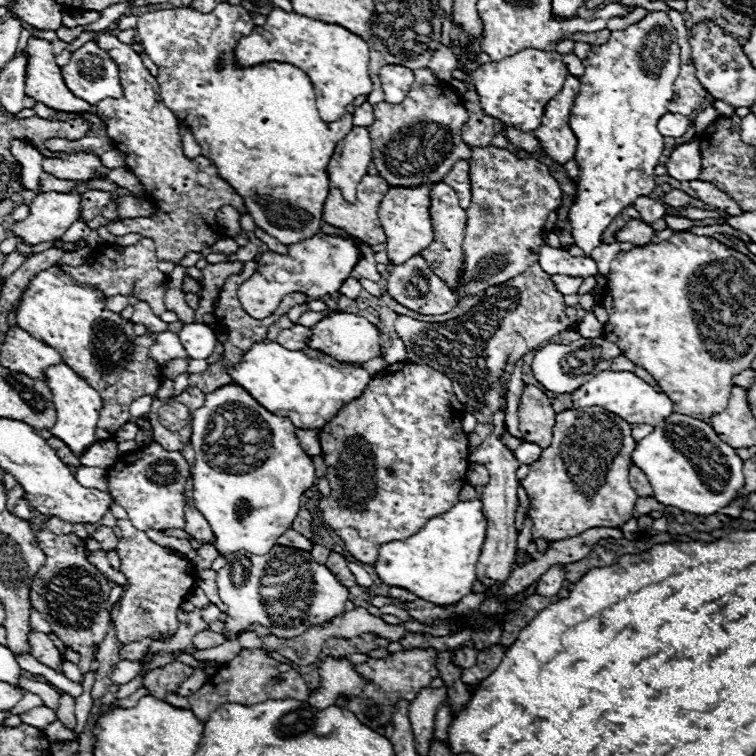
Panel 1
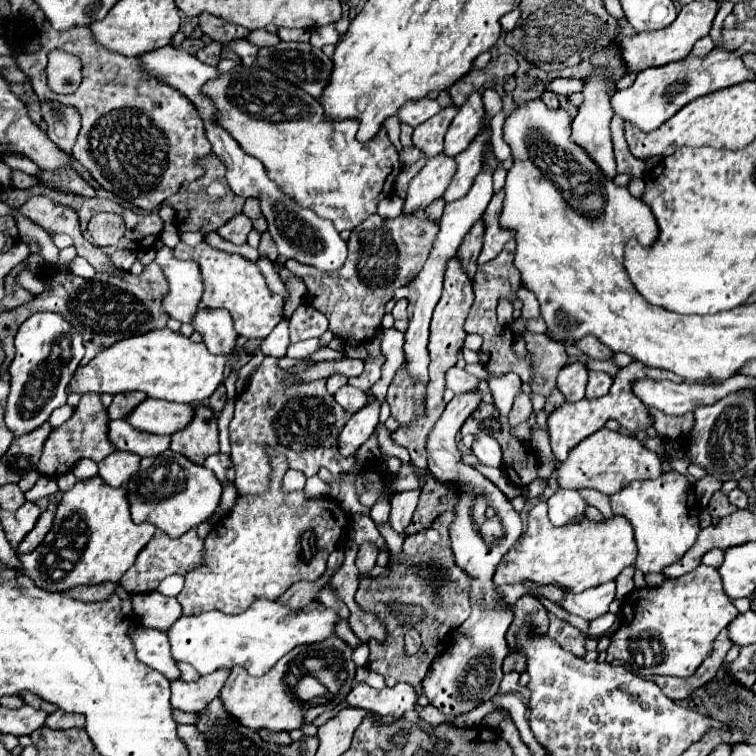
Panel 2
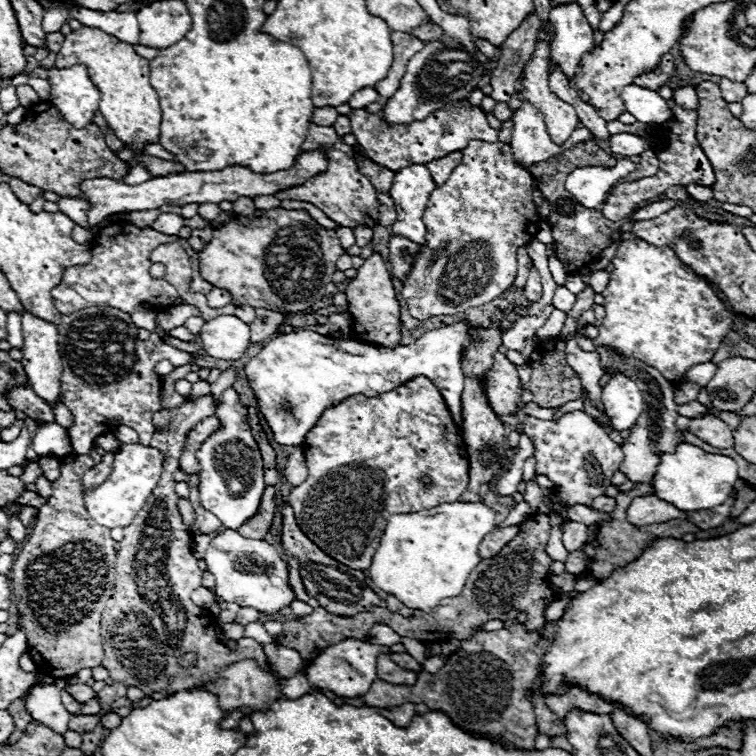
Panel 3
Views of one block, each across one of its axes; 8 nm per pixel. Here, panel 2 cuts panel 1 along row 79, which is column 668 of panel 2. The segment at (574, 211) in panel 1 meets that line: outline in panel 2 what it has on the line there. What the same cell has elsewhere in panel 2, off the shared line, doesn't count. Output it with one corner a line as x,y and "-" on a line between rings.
700,564
680,578
666,580
662,586
634,590
624,600
622,614
626,618
608,646
608,662
622,660
638,664
640,656
644,658
644,664
640,662
644,674
688,678
708,654
712,654
716,636
734,620
734,616
738,616
738,610
724,594
718,570

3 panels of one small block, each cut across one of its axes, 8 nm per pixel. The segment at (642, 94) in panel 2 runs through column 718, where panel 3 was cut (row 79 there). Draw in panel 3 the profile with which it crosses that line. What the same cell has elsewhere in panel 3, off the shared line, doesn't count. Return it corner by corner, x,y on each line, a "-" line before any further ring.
76,64
72,68
52,68
48,70
48,82
52,86
52,104
64,114
64,118
76,126
84,128
92,122
100,90
92,84
88,70
84,64

